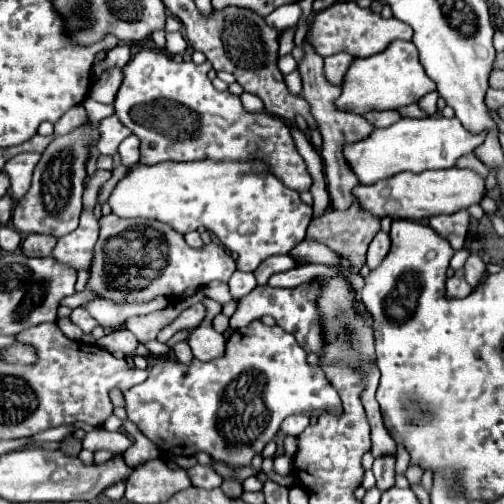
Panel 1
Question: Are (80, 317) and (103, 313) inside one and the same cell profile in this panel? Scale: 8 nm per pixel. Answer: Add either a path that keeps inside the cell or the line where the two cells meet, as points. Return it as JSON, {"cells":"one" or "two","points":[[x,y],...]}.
{"cells":"two","points":[[82,306],[85,310],[87,310],[87,312],[89,312],[89,314],[93,318],[95,318],[95,320],[97,320],[98,325]]}

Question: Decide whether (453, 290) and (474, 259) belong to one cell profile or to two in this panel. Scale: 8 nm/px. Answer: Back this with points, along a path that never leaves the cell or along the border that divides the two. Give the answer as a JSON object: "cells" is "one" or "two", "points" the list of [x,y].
{"cells":"two","points":[[463,269],[465,280],[472,287],[473,290]]}

